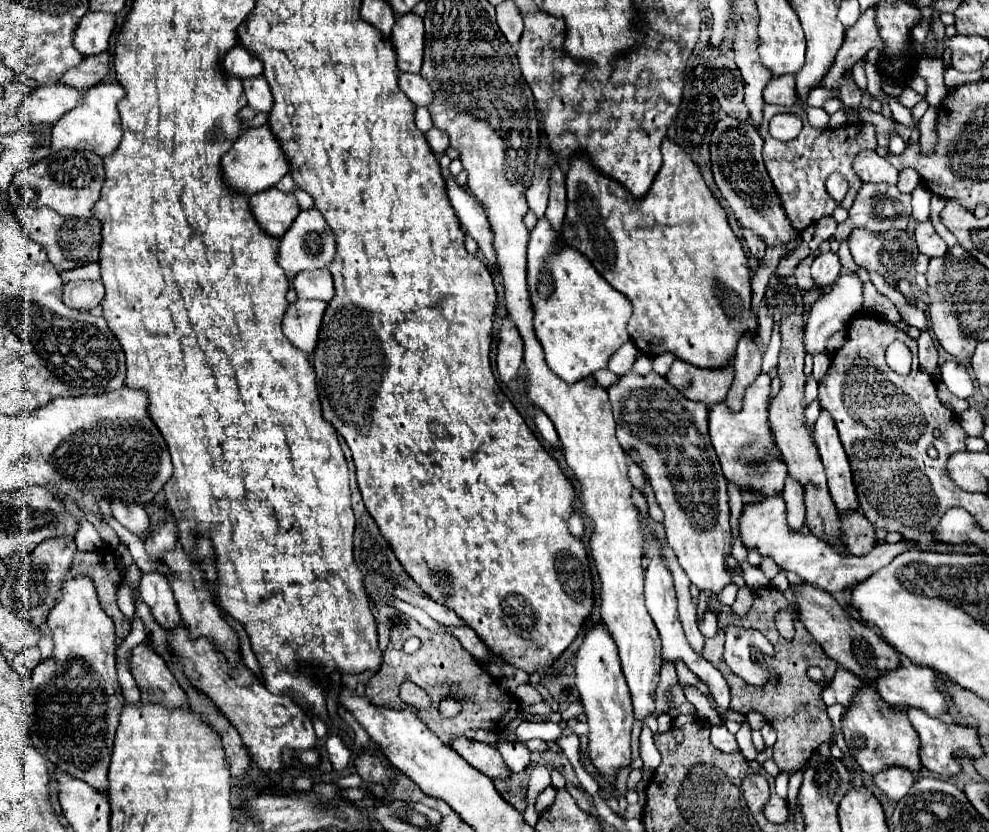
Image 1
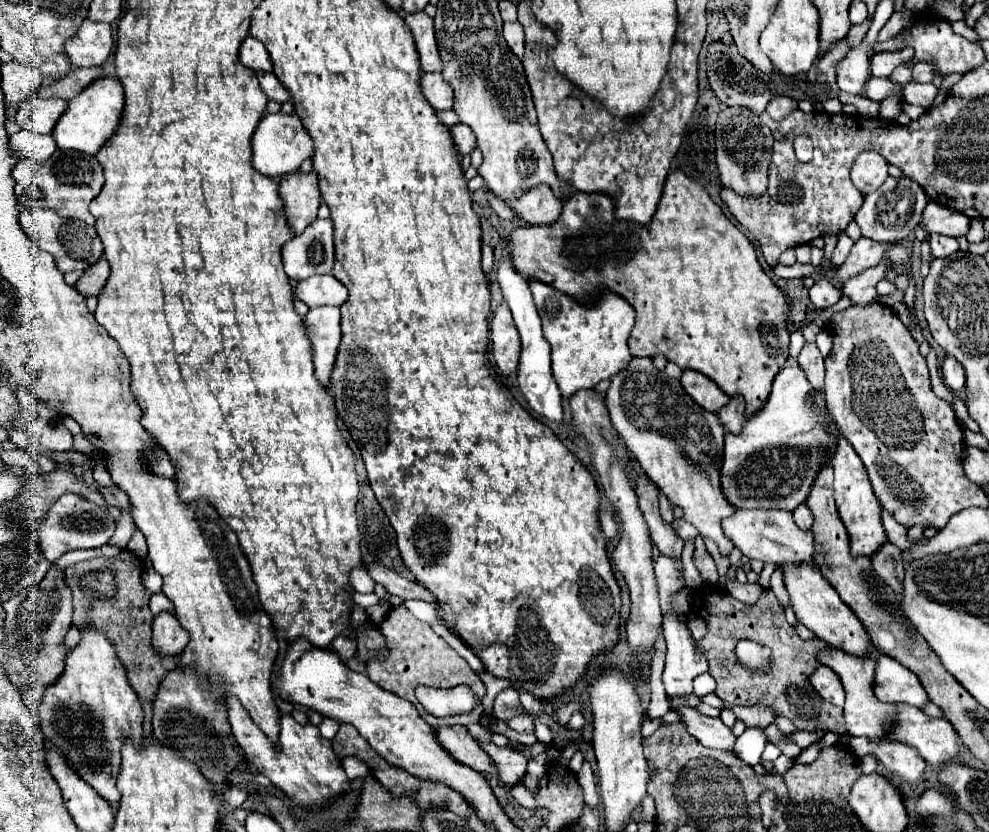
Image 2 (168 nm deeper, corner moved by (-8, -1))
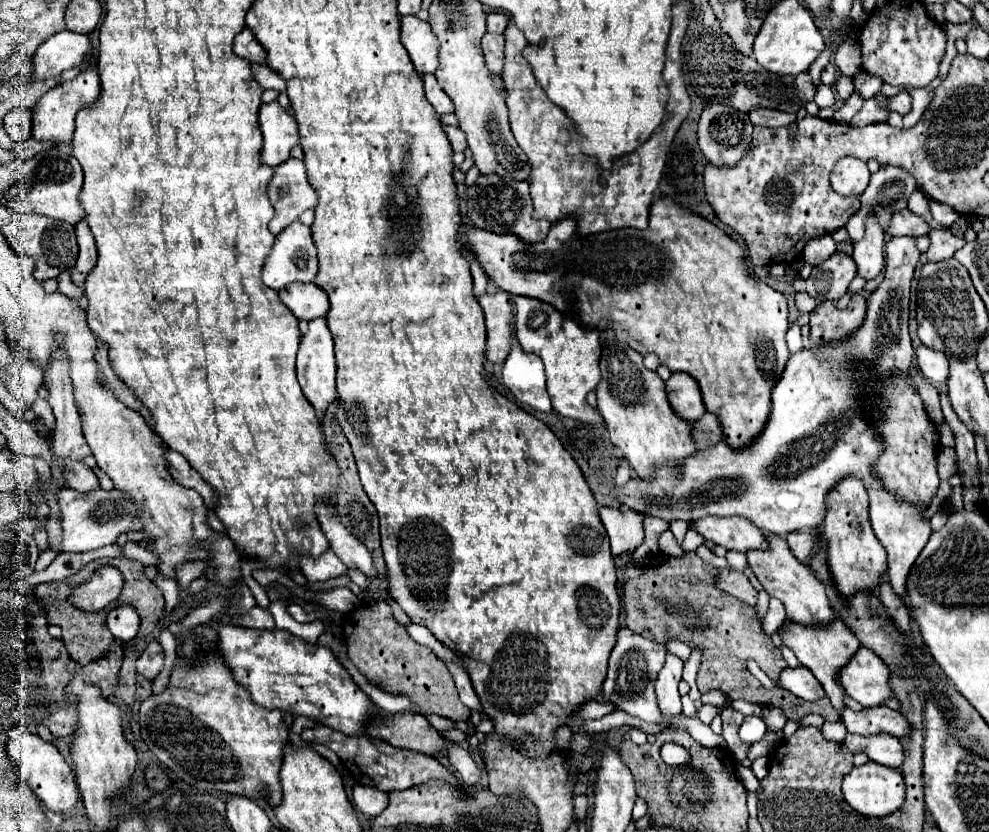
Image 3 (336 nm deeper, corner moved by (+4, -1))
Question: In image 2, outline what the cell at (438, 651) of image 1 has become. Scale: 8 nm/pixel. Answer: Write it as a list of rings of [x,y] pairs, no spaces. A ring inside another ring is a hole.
[[[398,606],[398,608],[392,608],[392,612],[384,618],[384,622],[380,624],[380,630],[382,634],[386,636],[388,640],[388,648],[390,648],[390,656],[380,662],[380,660],[372,660],[368,662],[366,670],[368,670],[368,678],[378,684],[380,688],[388,690],[388,692],[394,692],[396,696],[412,702],[420,716],[432,726],[432,728],[440,728],[440,726],[454,726],[454,724],[462,724],[462,726],[470,726],[474,722],[480,722],[482,714],[484,714],[484,706],[482,702],[476,704],[476,708],[466,714],[466,716],[460,716],[460,718],[446,718],[446,720],[440,720],[432,714],[428,714],[424,710],[424,706],[416,700],[414,696],[414,688],[416,686],[432,686],[432,688],[452,688],[454,684],[466,684],[474,690],[474,694],[478,696],[478,700],[482,700],[482,696],[486,696],[486,686],[484,682],[480,680],[480,676],[476,672],[472,672],[472,668],[468,666],[468,662],[458,656],[442,636],[438,636],[428,624],[424,624],[422,620],[418,620],[406,606]]]

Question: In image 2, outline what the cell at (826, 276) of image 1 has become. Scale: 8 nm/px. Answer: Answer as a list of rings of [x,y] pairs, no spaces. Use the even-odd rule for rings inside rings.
[[[820,276],[814,282],[814,286],[810,288],[810,300],[812,300],[812,304],[816,308],[832,306],[832,304],[836,304],[840,300],[840,296],[842,296],[842,292],[836,286],[832,286],[832,282],[826,276]]]

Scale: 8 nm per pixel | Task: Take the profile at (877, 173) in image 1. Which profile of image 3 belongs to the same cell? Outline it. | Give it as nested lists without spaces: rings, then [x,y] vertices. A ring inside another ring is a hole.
[[[842,158],[836,162],[832,174],[830,174],[830,186],[840,196],[860,196],[870,180],[870,170],[866,162],[858,158]]]

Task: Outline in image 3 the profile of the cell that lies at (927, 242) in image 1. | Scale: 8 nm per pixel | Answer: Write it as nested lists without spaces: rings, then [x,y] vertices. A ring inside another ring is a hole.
[[[930,230],[930,248],[928,248],[928,260],[940,262],[954,256],[956,250],[960,250],[966,242],[964,238],[956,236],[950,230]]]

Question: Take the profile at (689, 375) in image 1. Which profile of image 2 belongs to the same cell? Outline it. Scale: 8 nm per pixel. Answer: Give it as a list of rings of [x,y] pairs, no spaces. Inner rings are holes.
[[[684,370],[682,378],[680,378],[684,390],[696,400],[696,404],[700,404],[704,410],[710,412],[718,412],[728,400],[730,396],[724,394],[720,390],[720,386],[716,386],[716,382],[712,382],[710,378],[704,378],[700,372],[694,370]]]

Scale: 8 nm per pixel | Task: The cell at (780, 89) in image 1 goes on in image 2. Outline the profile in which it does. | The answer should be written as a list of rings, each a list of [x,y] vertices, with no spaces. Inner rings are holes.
[[[776,96],[768,102],[766,112],[774,118],[774,120],[782,120],[784,116],[788,116],[792,110],[798,108],[798,102],[792,98],[784,98],[784,96]]]

